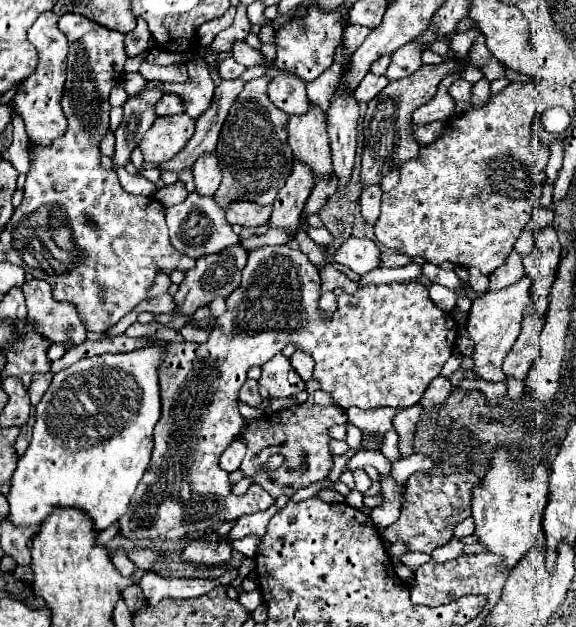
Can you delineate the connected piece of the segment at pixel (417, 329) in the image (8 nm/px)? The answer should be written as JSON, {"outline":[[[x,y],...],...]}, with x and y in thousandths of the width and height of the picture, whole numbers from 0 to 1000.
{"outline":[[[514,388],[451,394],[434,400],[431,419],[420,432],[417,458],[392,477],[396,496],[375,509],[365,541],[351,550],[292,547],[274,585],[274,614],[281,636],[281,665],[267,684],[267,719],[257,751],[243,764],[236,789],[229,789],[226,812],[205,828],[208,853],[219,860],[309,860],[333,850],[358,847],[389,831],[406,831],[417,821],[465,812],[476,796],[444,774],[434,774],[420,793],[403,789],[396,754],[375,745],[375,732],[410,700],[420,681],[413,656],[413,624],[427,608],[427,592],[438,582],[458,582],[500,547],[510,547],[549,576],[545,604],[556,620],[576,633],[576,643],[604,652],[653,652],[653,649],[712,649],[726,643],[743,620],[747,608],[764,598],[764,589],[788,560],[795,541],[795,518],[781,499],[757,490],[743,461],[729,448],[635,455],[615,470],[587,472],[587,496],[573,512],[559,509],[552,496],[556,439],[538,413],[517,397]]]}

